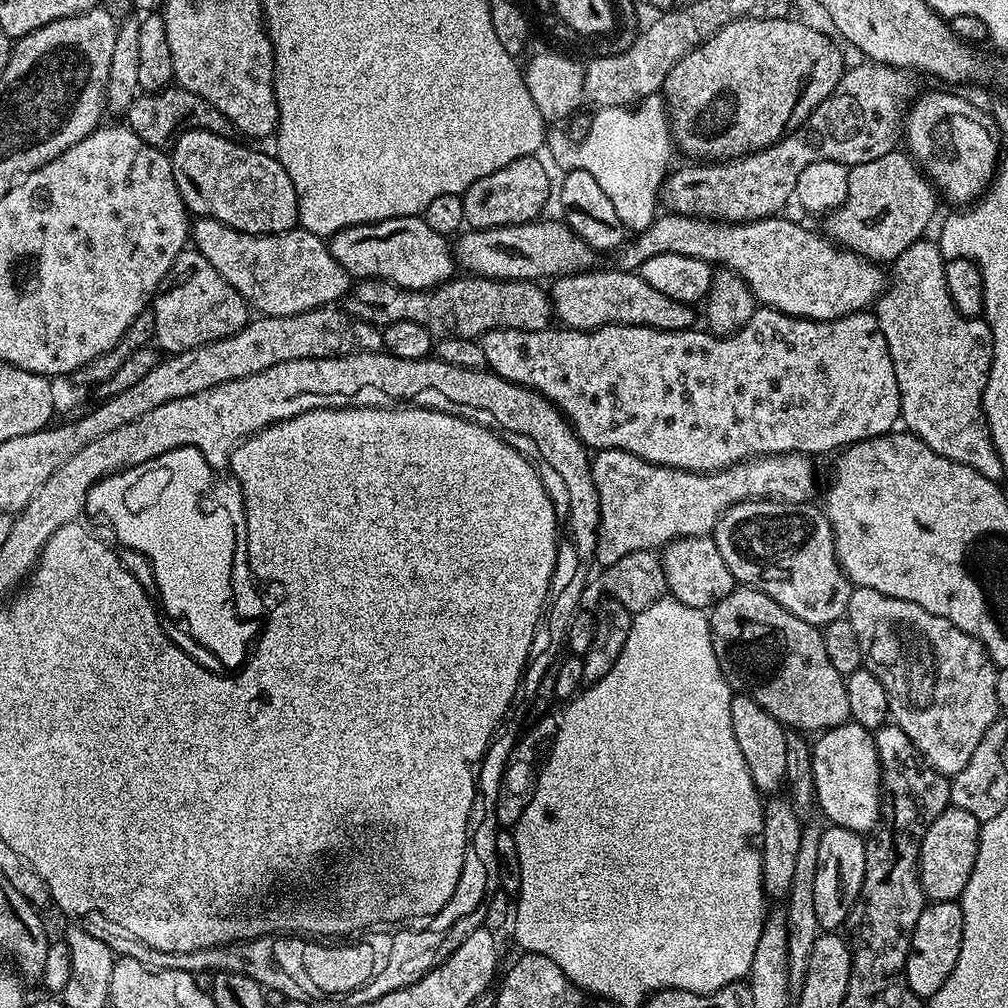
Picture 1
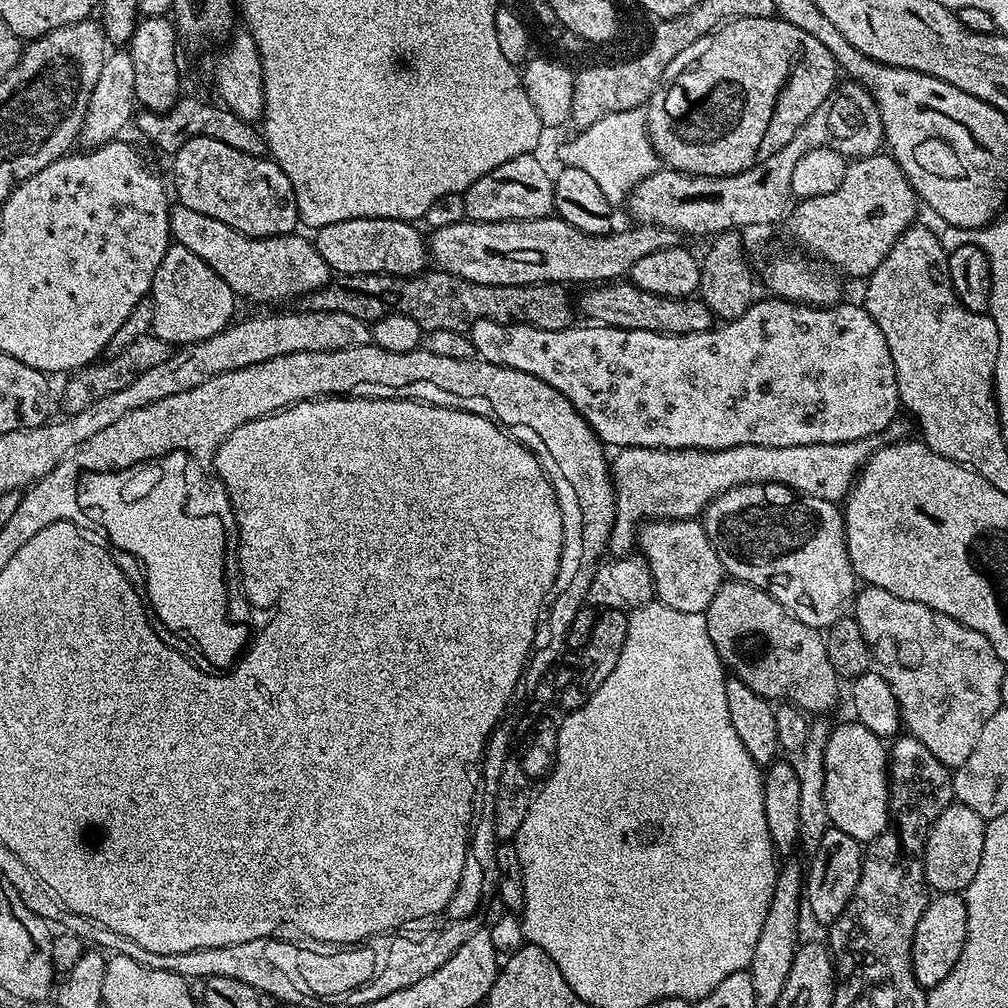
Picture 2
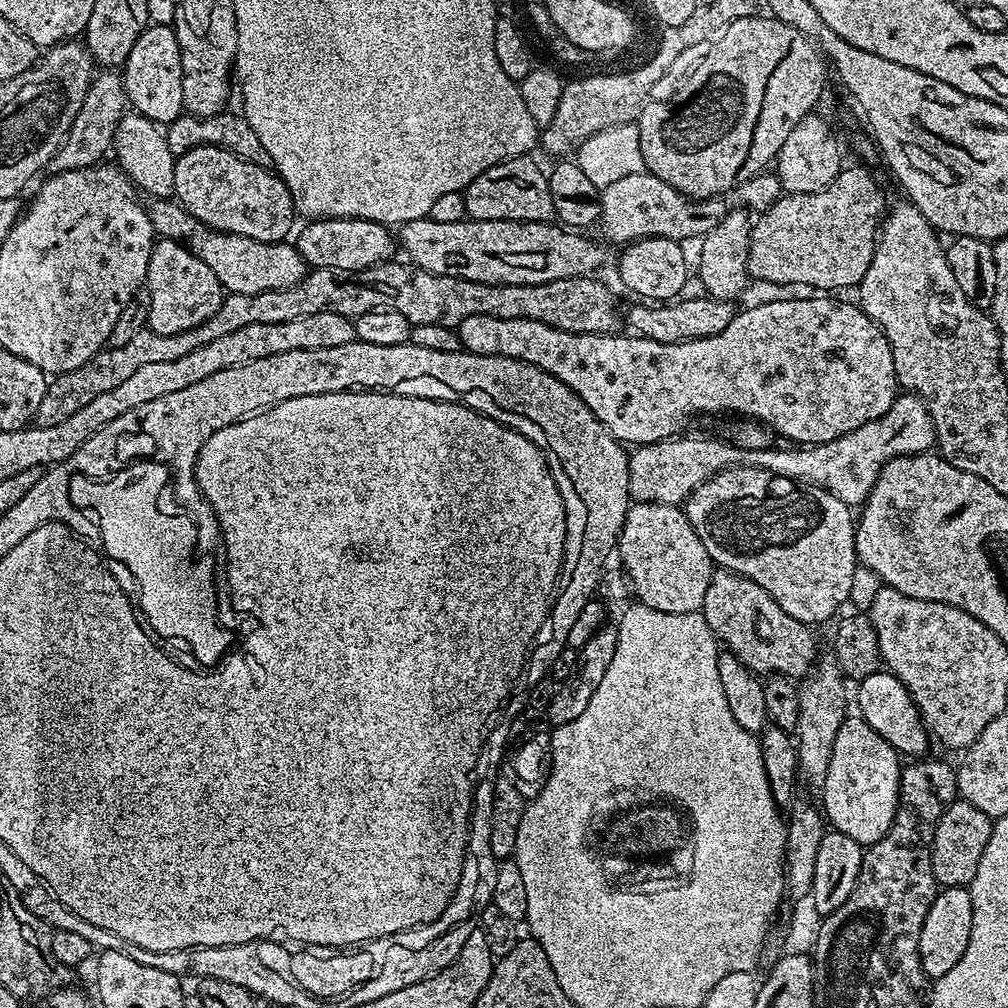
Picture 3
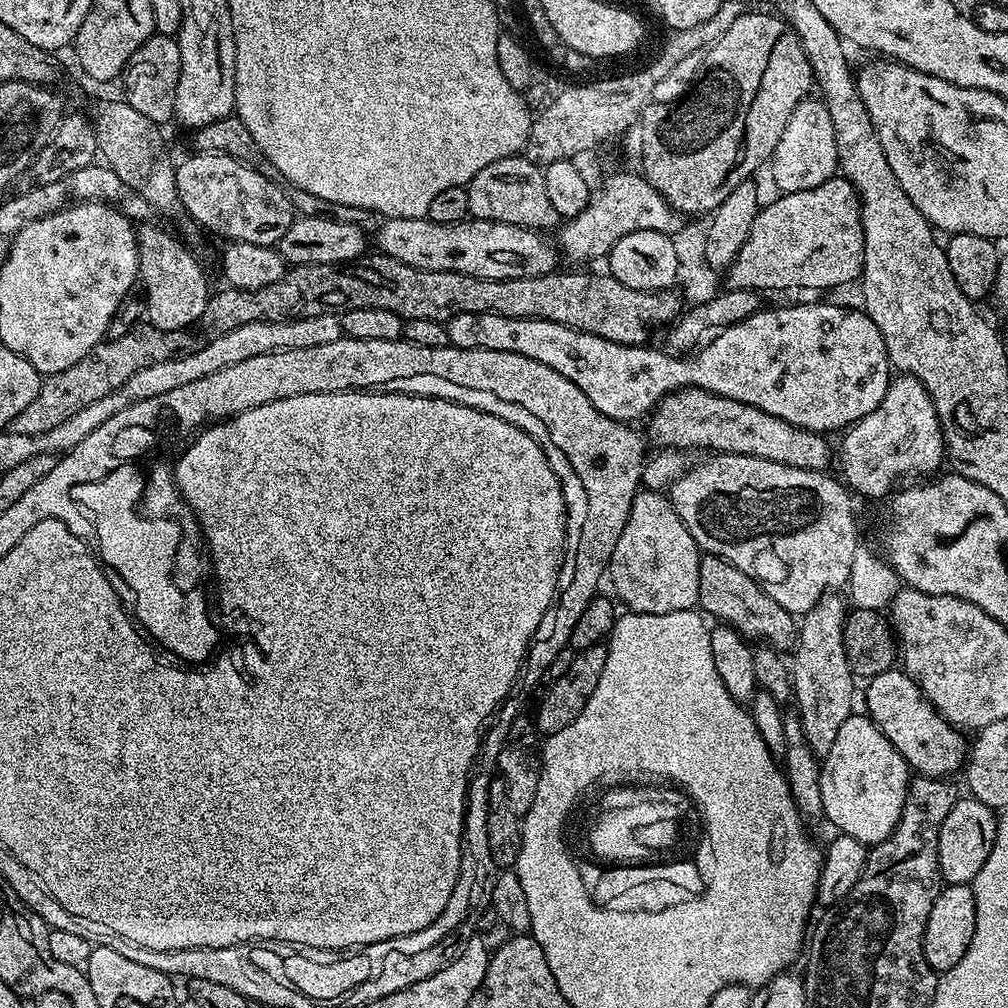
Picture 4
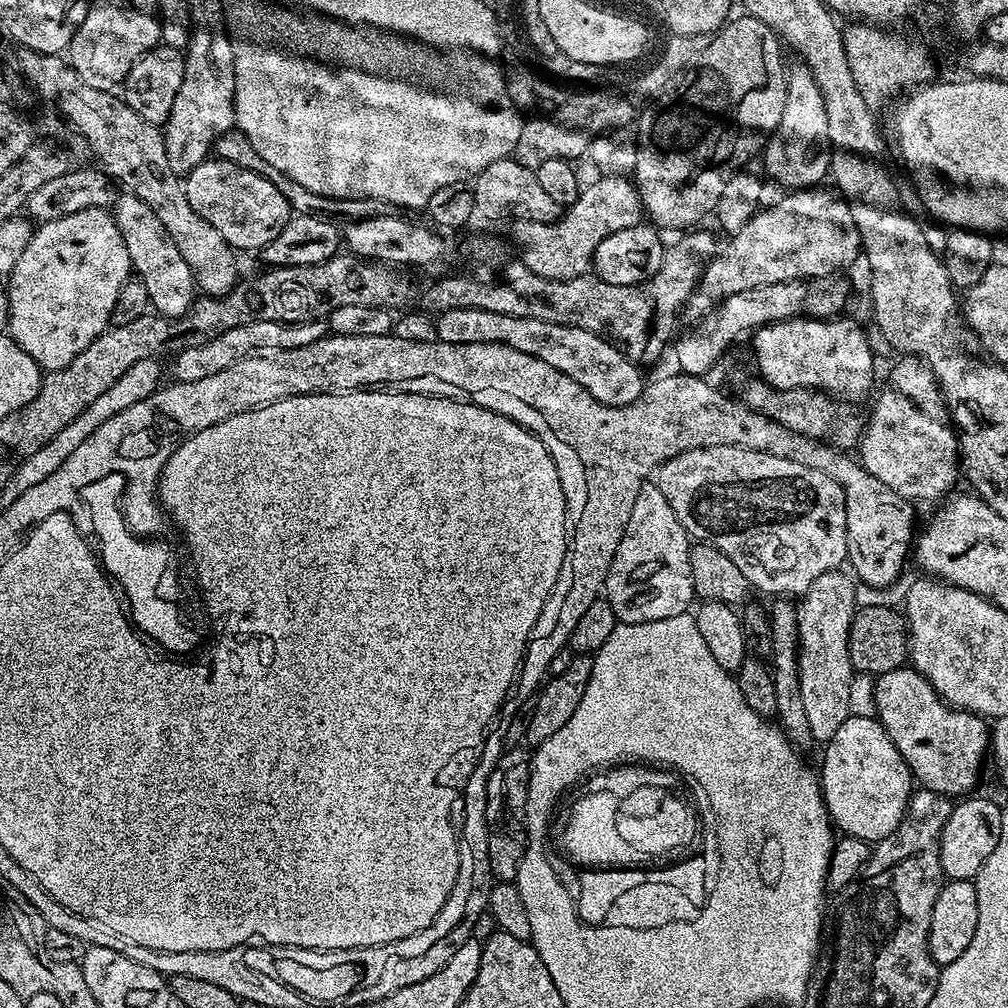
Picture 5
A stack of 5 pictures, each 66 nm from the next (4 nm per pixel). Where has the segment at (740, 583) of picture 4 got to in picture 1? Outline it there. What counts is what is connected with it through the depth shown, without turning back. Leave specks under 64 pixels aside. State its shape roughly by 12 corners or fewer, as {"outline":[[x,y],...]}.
{"outline":[[737,586],[712,605],[733,689],[785,729],[849,723],[824,634]]}

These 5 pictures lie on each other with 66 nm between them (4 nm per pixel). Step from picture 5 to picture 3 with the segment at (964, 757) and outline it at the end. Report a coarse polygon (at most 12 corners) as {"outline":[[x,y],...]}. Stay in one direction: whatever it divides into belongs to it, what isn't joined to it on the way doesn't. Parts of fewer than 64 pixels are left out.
{"outline":[[893,672],[859,680],[860,719],[908,758],[920,758],[930,733]]}

